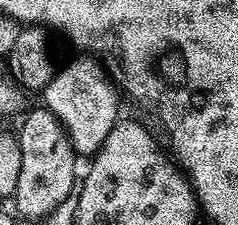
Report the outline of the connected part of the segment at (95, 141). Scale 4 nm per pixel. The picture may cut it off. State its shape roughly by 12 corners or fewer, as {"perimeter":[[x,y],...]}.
{"perimeter":[[98,59],[60,67],[42,103],[90,158],[121,119]]}

